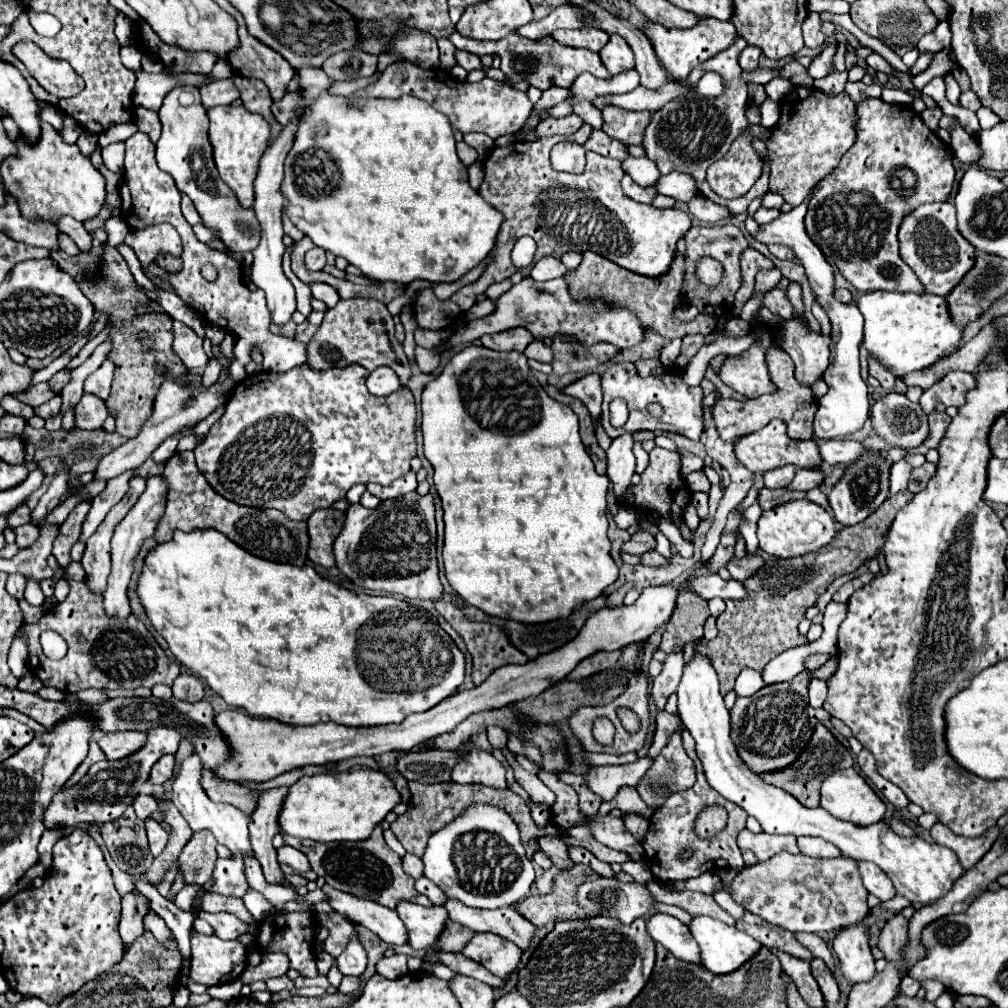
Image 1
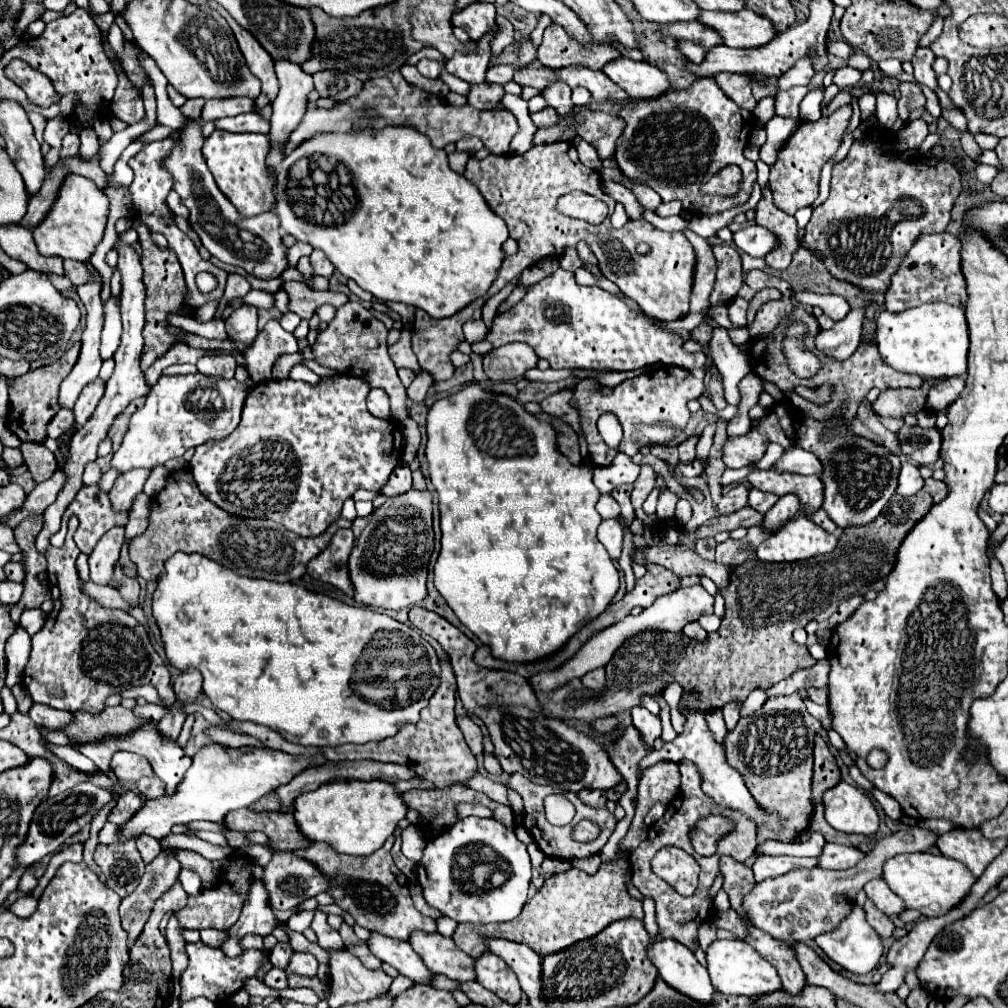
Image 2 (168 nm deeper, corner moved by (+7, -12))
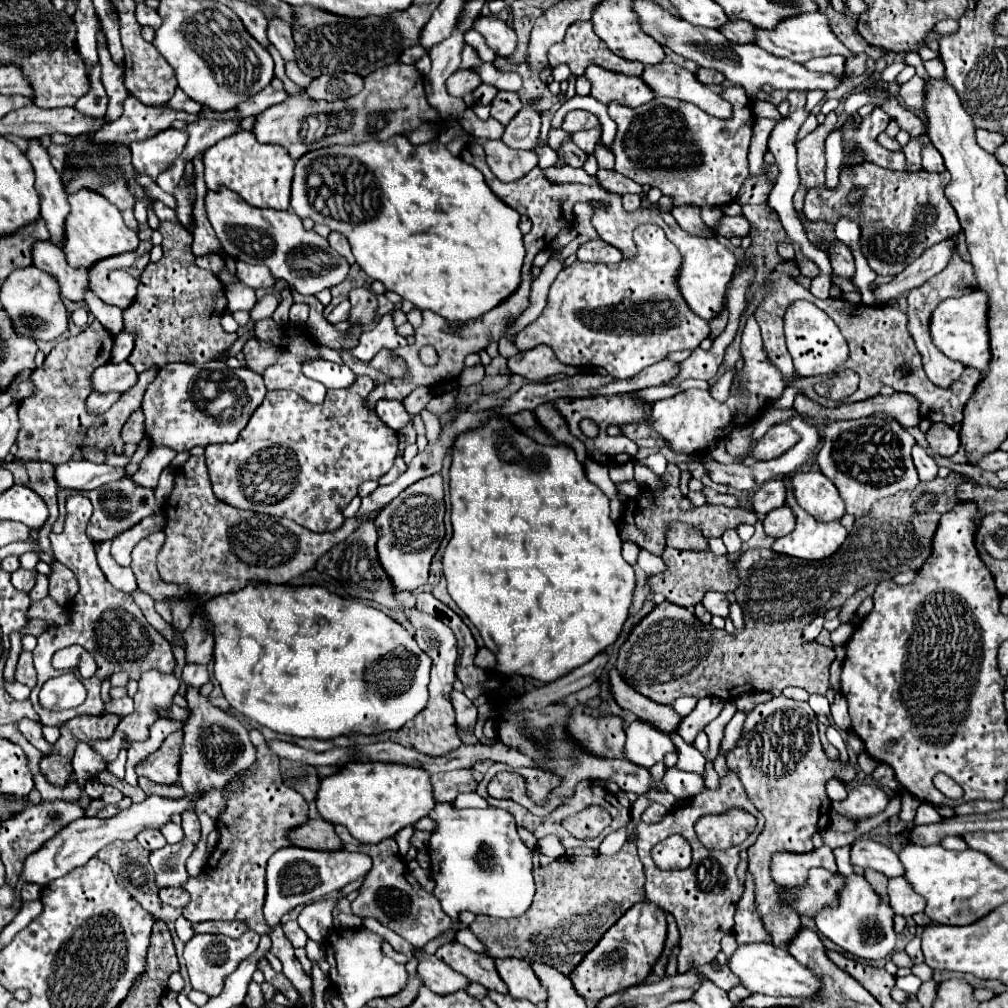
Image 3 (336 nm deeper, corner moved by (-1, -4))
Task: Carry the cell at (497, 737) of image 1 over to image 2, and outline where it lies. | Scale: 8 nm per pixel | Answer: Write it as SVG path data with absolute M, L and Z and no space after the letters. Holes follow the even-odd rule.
M467 715L457 717L457 723L459 723L459 729L461 729L469 749L473 751L473 755L483 753L483 735L481 735L481 729Z

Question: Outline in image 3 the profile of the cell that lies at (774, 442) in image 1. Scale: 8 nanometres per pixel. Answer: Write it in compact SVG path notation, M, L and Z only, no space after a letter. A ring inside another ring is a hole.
M807 471L789 477L793 497L801 509L817 521L837 521L845 513L845 503L837 487L821 471Z

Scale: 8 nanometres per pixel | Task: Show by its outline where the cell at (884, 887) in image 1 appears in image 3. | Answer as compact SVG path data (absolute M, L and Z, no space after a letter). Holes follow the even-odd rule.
M903 877L889 879L887 889L889 889L889 897L891 897L891 907L897 915L911 917L925 909L925 899L921 895L917 895Z

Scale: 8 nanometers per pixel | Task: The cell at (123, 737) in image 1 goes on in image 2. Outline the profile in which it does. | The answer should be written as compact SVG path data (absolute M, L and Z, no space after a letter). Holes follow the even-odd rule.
M119 751L111 759L111 769L117 775L117 779L123 781L139 781L141 777L153 777L153 769L149 767L149 761L141 755Z

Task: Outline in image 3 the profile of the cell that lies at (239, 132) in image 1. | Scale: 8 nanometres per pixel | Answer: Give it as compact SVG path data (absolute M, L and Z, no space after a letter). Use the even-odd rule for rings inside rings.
M237 131L209 147L205 151L203 161L205 161L205 183L209 189L225 185L227 189L239 193L253 207L271 207L271 209L289 207L293 159L281 145L259 143L253 131Z

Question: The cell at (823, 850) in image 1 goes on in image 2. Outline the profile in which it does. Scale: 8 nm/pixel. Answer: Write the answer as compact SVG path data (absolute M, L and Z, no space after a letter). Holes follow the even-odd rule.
M827 843L823 855L819 857L819 867L823 869L849 869L855 867L867 853L859 847Z

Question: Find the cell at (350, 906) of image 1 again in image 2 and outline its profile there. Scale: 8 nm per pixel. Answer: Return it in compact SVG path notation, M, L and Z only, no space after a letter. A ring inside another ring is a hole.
M371 933L369 949L379 961L393 965L401 975L409 977L413 983L421 983L421 985L431 983L433 973L425 967L425 963L409 943L397 941L379 933Z

